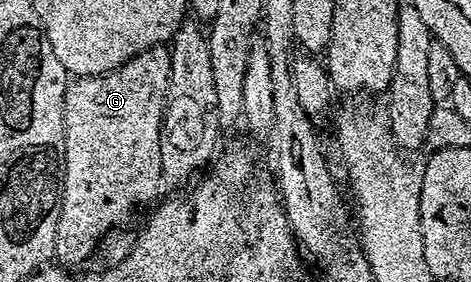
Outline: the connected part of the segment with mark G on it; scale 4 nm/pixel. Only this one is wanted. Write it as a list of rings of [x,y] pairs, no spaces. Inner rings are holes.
[[[152,45],[142,51],[132,55],[131,58],[125,63],[120,63],[113,71],[105,71],[102,75],[83,75],[74,78],[72,82],[65,88],[65,96],[63,97],[63,137],[65,138],[65,150],[63,152],[63,170],[61,173],[61,201],[57,208],[57,232],[55,233],[55,241],[53,242],[53,251],[58,255],[60,262],[65,265],[73,265],[69,263],[81,263],[93,250],[97,247],[97,242],[108,233],[112,227],[121,227],[129,219],[129,214],[136,209],[140,203],[145,203],[157,191],[157,186],[162,186],[163,180],[161,178],[161,117],[165,113],[165,94],[167,93],[167,85],[169,84],[169,74],[171,73],[171,57],[169,56],[170,48],[165,45]]]

